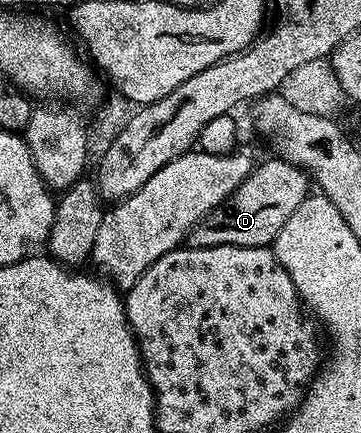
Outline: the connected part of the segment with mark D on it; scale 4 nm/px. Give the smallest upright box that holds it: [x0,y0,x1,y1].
[185,156,309,247]

